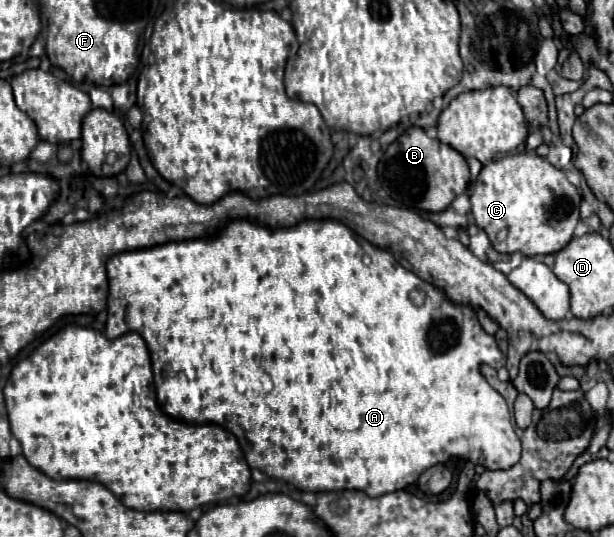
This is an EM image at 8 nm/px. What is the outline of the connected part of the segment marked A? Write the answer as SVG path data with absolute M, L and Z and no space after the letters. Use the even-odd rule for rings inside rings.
M230 221L218 239L190 239L154 245L148 249L124 251L114 255L106 269L110 281L106 337L116 339L128 331L138 331L152 357L156 397L160 409L180 421L188 423L216 423L228 427L246 453L250 467L258 467L270 477L284 479L296 489L304 491L340 491L360 489L372 497L392 493L402 487L404 479L416 479L422 471L448 457L462 457L486 469L510 469L520 459L520 439L510 423L510 411L504 397L494 391L480 375L480 365L504 365L504 355L492 335L484 333L474 309L462 309L448 303L440 293L424 283L418 275L404 269L398 261L390 261L392 253L360 241L346 225L336 221L302 221L288 229L268 229L250 221ZM420 287L426 293L424 305L416 305L410 293ZM186 367L194 367L194 375L186 377Z

